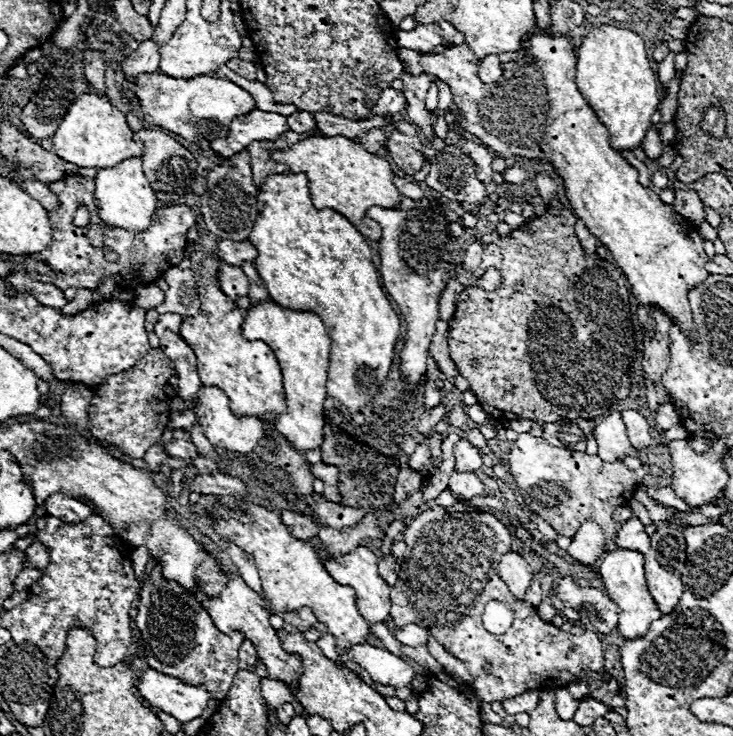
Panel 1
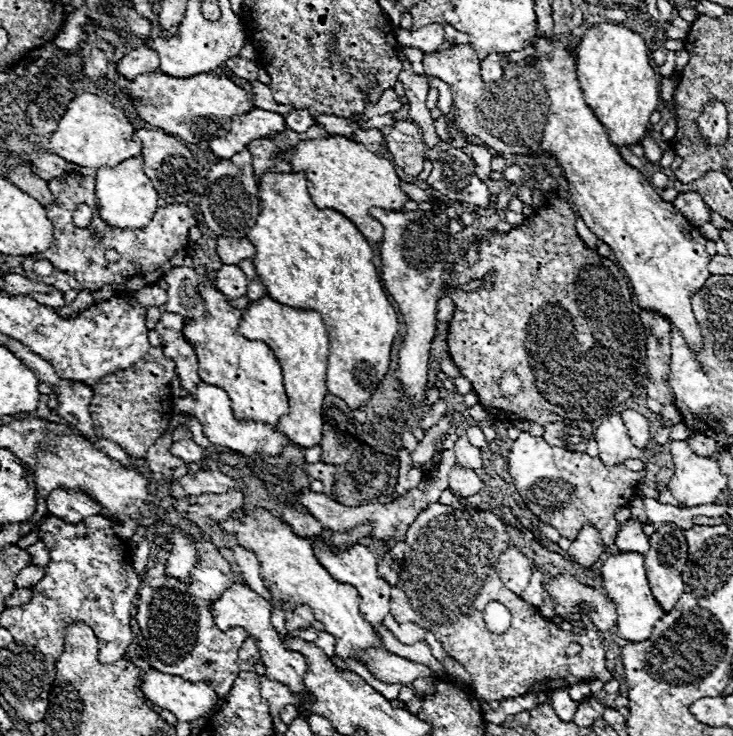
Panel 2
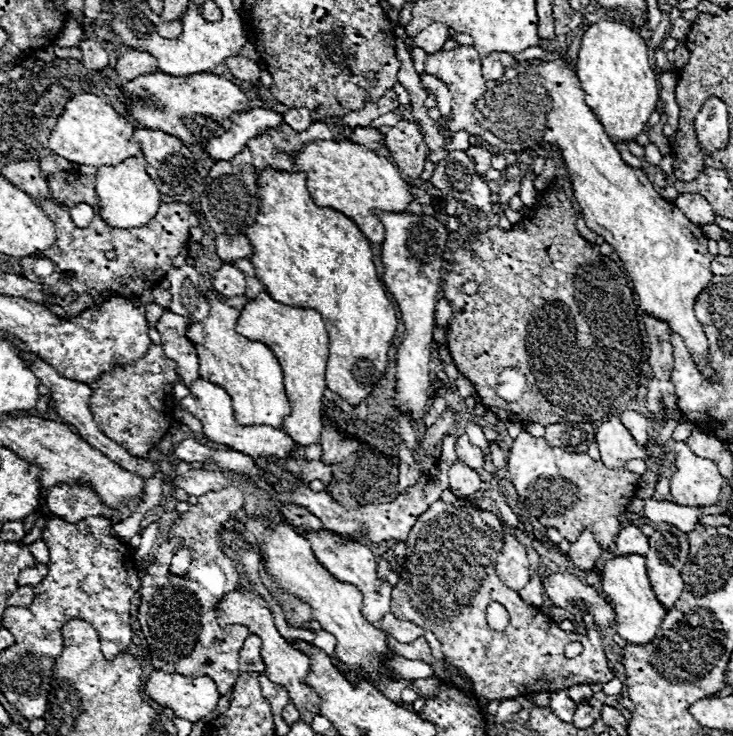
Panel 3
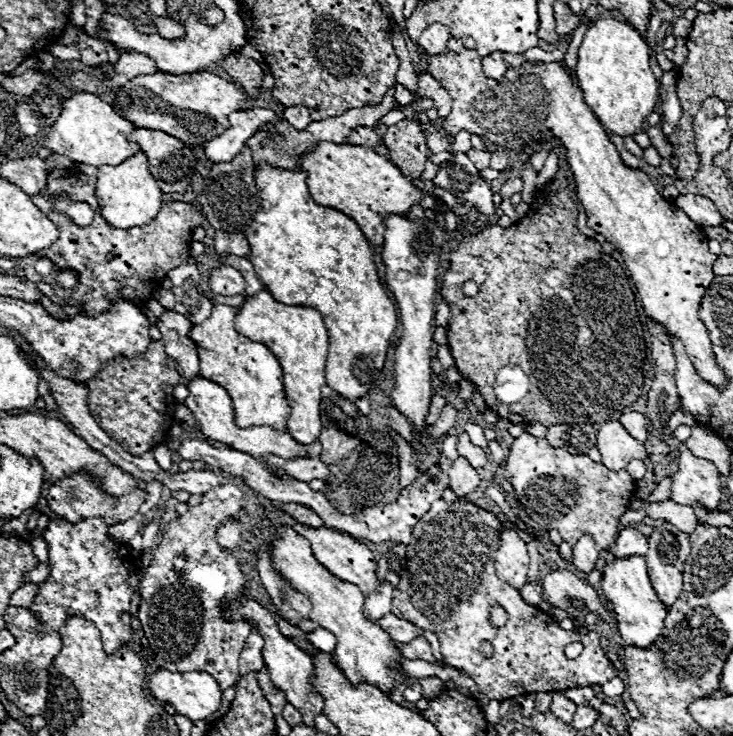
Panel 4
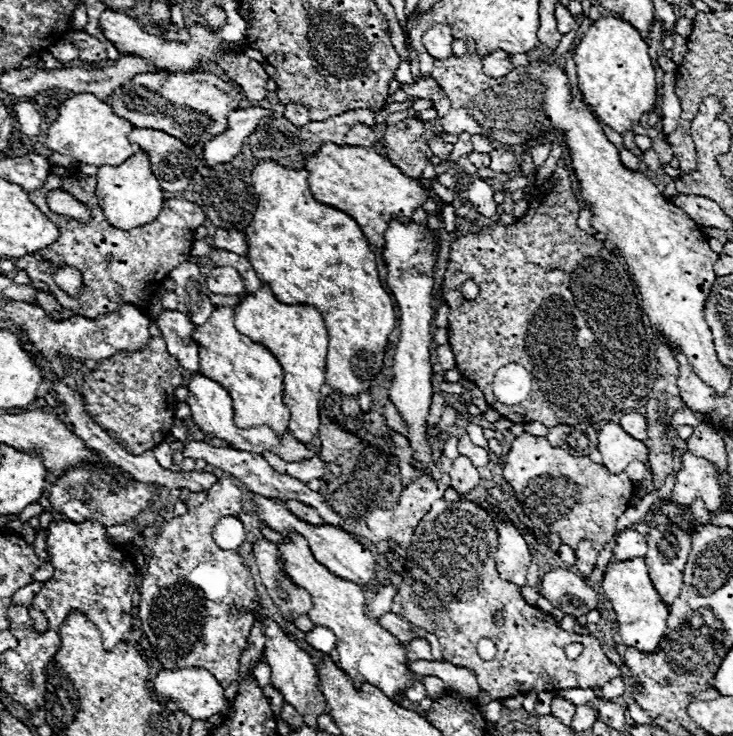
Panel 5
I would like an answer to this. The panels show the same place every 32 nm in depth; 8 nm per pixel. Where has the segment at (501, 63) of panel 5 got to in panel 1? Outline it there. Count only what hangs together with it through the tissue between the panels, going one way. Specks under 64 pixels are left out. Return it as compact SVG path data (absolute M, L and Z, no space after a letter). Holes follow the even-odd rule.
M486 56L484 60L480 60L478 64L478 76L482 82L492 84L498 82L502 78L502 66L500 66L500 58L498 56Z

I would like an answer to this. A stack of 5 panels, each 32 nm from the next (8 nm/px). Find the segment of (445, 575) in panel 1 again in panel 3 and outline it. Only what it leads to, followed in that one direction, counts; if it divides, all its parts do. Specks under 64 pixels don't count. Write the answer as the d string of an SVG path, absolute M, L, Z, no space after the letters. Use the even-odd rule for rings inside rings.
M436 500L416 520L416 524L410 530L410 538L406 544L406 558L404 558L404 570L408 574L400 574L400 582L392 590L390 612L398 620L408 620L424 630L434 632L442 644L444 660L464 670L474 682L474 690L488 700L504 700L528 692L540 692L536 690L536 686L542 682L544 682L544 692L566 690L578 684L610 682L614 678L614 672L608 668L608 658L602 650L600 636L596 630L588 630L586 634L566 632L552 618L544 616L536 606L526 604L518 596L518 592L510 590L504 582L500 582L494 570L494 560L502 544L504 544L504 526L498 516L470 504L452 506L442 500ZM492 602L500 602L510 612L510 624L502 632L488 628L486 606ZM568 642L580 642L584 646L584 652L574 660L564 656L564 646Z

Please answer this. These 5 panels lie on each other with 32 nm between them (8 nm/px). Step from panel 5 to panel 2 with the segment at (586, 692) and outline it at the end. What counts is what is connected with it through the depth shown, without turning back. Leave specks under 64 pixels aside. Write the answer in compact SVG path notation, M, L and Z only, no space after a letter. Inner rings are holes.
M574 684L574 686L568 688L568 692L570 692L570 698L578 700L578 702L584 702L584 700L588 700L592 696L588 684Z

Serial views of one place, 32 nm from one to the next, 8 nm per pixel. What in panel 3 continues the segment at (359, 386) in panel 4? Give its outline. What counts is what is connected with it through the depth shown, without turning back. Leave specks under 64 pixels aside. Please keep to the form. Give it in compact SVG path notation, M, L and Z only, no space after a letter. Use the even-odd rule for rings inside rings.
M264 168L258 174L256 184L260 212L256 216L256 222L246 230L246 238L250 240L250 244L254 244L254 256L250 256L250 262L256 268L256 276L276 302L296 308L312 308L322 314L330 336L326 386L348 400L352 406L356 406L372 392L378 378L382 378L388 364L388 348L398 326L396 308L386 296L386 290L374 268L370 242L348 216L338 210L320 208L314 204L306 188L304 172Z

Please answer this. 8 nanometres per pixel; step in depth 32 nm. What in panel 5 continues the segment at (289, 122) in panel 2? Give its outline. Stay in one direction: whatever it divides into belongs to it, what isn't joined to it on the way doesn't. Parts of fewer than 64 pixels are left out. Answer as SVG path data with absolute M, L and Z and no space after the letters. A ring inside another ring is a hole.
M292 102L292 104L286 104L286 110L284 110L284 118L288 118L294 126L304 126L310 122L310 116L308 116L308 108L304 104L298 104L298 102Z

